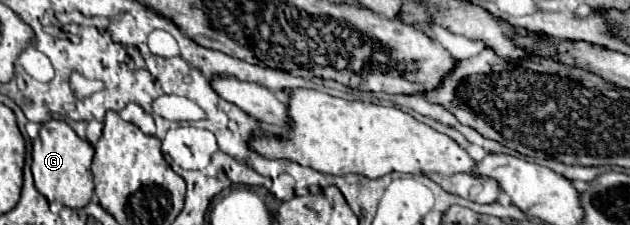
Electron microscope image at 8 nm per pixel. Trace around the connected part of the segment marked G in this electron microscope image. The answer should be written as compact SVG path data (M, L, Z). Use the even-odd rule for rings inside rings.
M51 119L41 125L39 137L32 144L31 155L31 173L35 179L35 189L43 197L71 209L81 209L89 203L93 195L93 175L89 169L93 159L93 147L87 139L77 137L77 133L65 121Z

